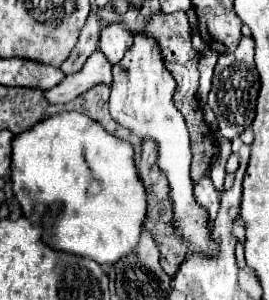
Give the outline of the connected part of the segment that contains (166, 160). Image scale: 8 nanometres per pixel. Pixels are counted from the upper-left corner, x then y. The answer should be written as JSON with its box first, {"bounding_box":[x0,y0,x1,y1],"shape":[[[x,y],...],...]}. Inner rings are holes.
{"bounding_box":[110,33,216,253],"shape":[[[136,33],[132,47],[126,51],[120,63],[114,65],[114,81],[110,87],[110,113],[126,129],[138,137],[150,135],[158,143],[160,169],[170,183],[170,199],[174,205],[174,227],[188,245],[196,245],[204,253],[216,253],[216,243],[210,237],[212,223],[206,211],[194,201],[194,185],[190,179],[190,139],[182,113],[174,107],[172,93],[176,81],[166,69],[160,53],[160,45],[146,33]]]}

